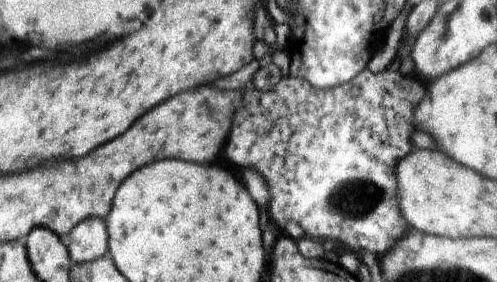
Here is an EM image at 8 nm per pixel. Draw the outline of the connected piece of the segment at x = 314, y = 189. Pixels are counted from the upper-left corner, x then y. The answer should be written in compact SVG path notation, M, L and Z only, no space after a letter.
M367 68L360 71L346 84L326 88L326 90L316 88L306 80L298 77L281 78L280 82L268 92L262 92L258 89L243 89L242 104L236 109L230 138L228 138L228 144L226 144L226 156L234 164L254 166L254 169L262 174L268 184L271 195L270 212L272 212L272 218L276 220L275 224L282 232L285 233L287 222L293 221L304 230L306 238L314 238L314 232L316 232L318 240L314 238L314 241L329 242L329 240L339 240L344 246L352 248L352 250L366 250L366 252L372 252L377 257L381 257L387 250L391 250L396 241L400 240L405 232L409 230L406 220L402 218L402 212L400 212L400 205L398 204L398 182L396 182L395 166L402 158L406 158L406 154L410 154L414 149L412 132L417 130L414 122L415 110L418 102L424 98L424 94L426 94L426 89L420 85L417 77L406 78L406 76L402 76L400 71L390 71L388 69L374 74Z

